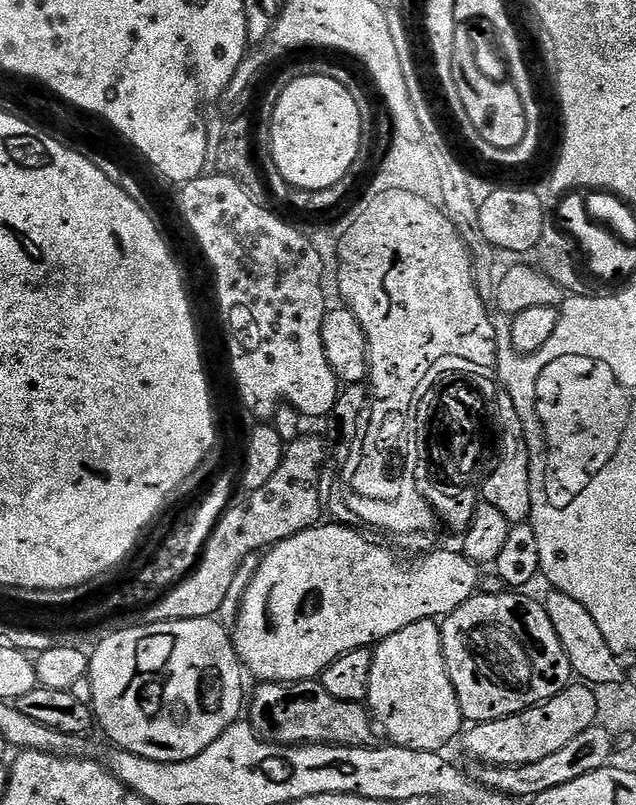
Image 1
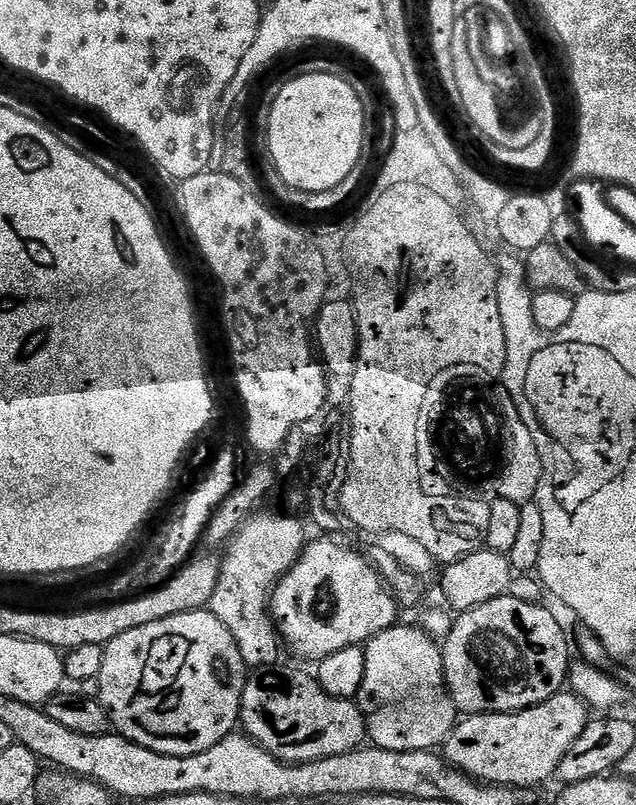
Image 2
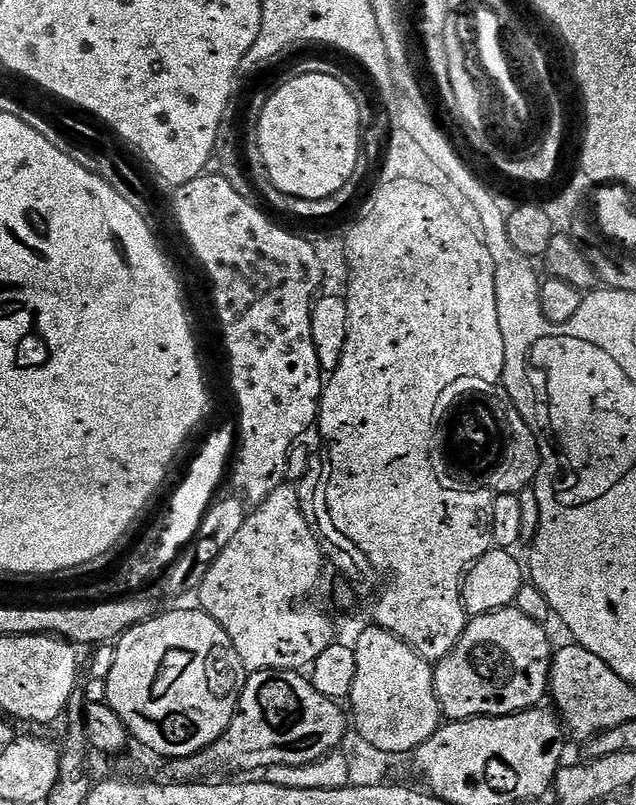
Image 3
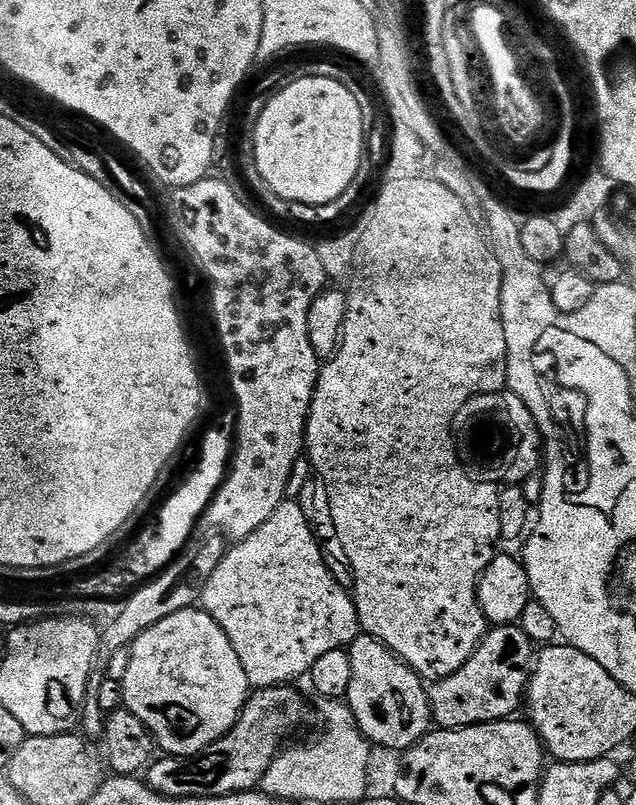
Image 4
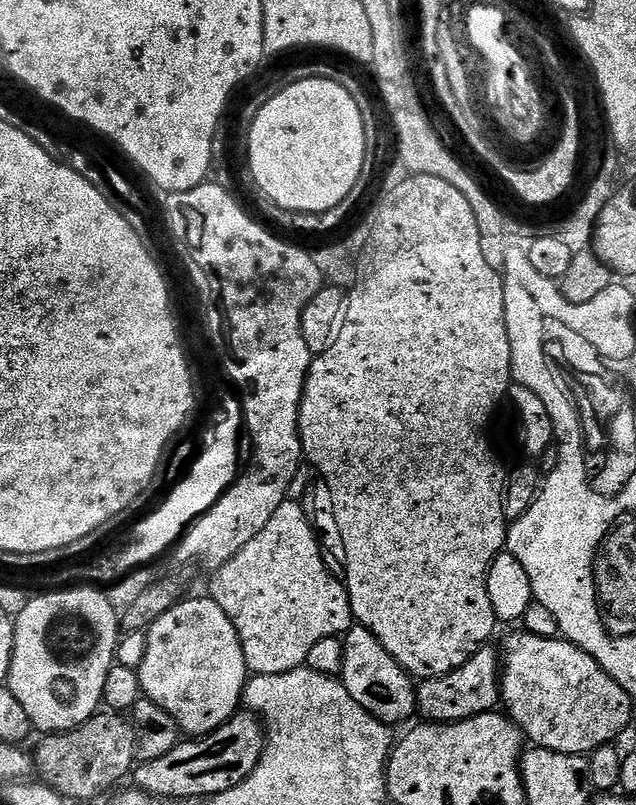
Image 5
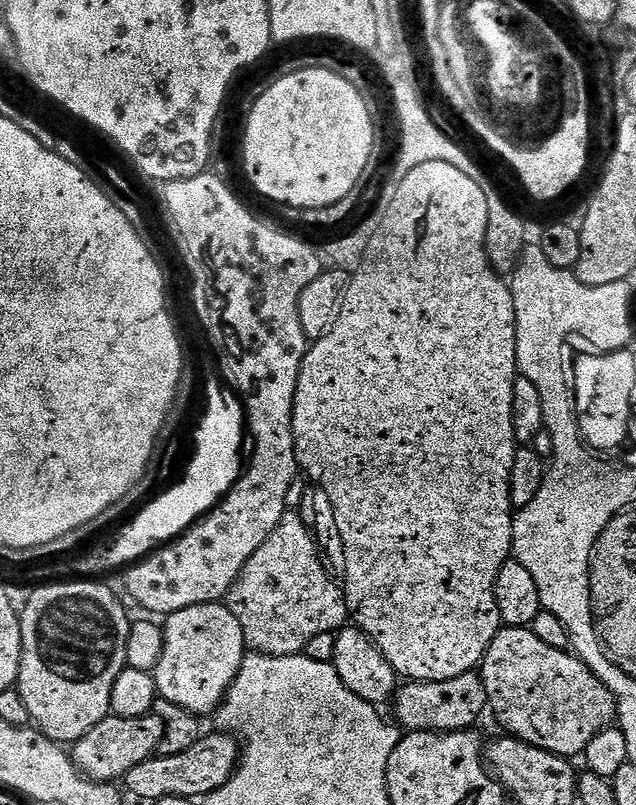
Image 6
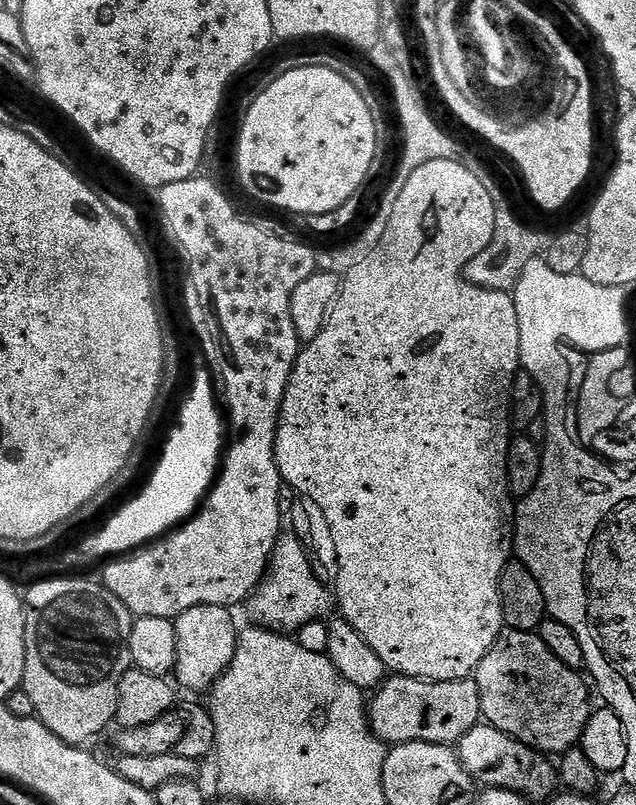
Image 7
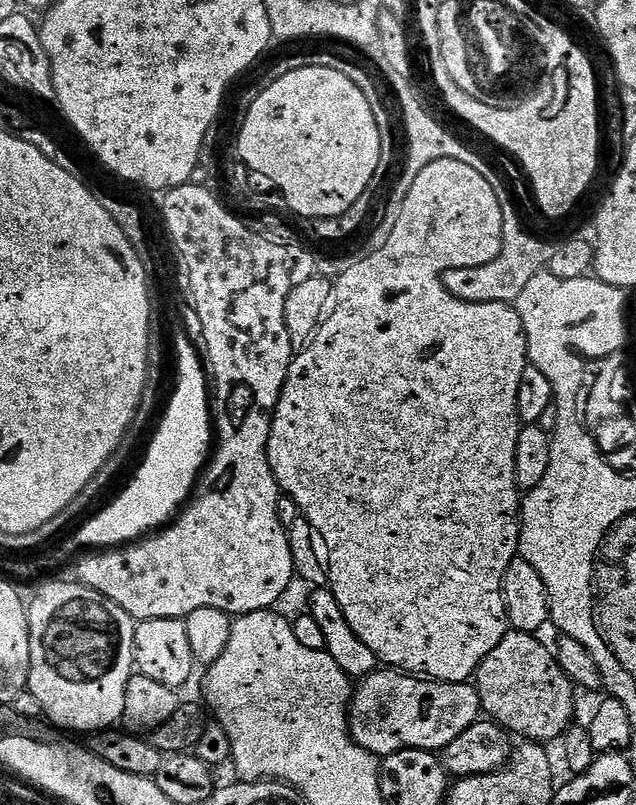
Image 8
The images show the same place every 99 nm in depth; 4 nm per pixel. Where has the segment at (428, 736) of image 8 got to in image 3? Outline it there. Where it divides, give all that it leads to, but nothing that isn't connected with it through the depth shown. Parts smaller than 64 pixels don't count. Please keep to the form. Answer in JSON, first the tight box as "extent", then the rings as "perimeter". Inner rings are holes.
{"extent":[432,606,554,722],"perimeter":[[[513,606],[510,608],[503,608],[497,612],[490,614],[482,614],[481,616],[474,616],[469,619],[466,630],[462,634],[462,638],[454,646],[451,654],[444,657],[435,665],[434,675],[432,678],[432,686],[436,690],[436,697],[440,703],[440,711],[443,719],[448,722],[455,722],[457,720],[473,720],[479,716],[513,716],[516,712],[526,712],[530,708],[535,708],[541,703],[540,700],[549,695],[550,692],[550,677],[552,675],[552,657],[554,655],[554,644],[548,641],[548,628],[538,621],[532,621],[526,614],[522,614]]]}

